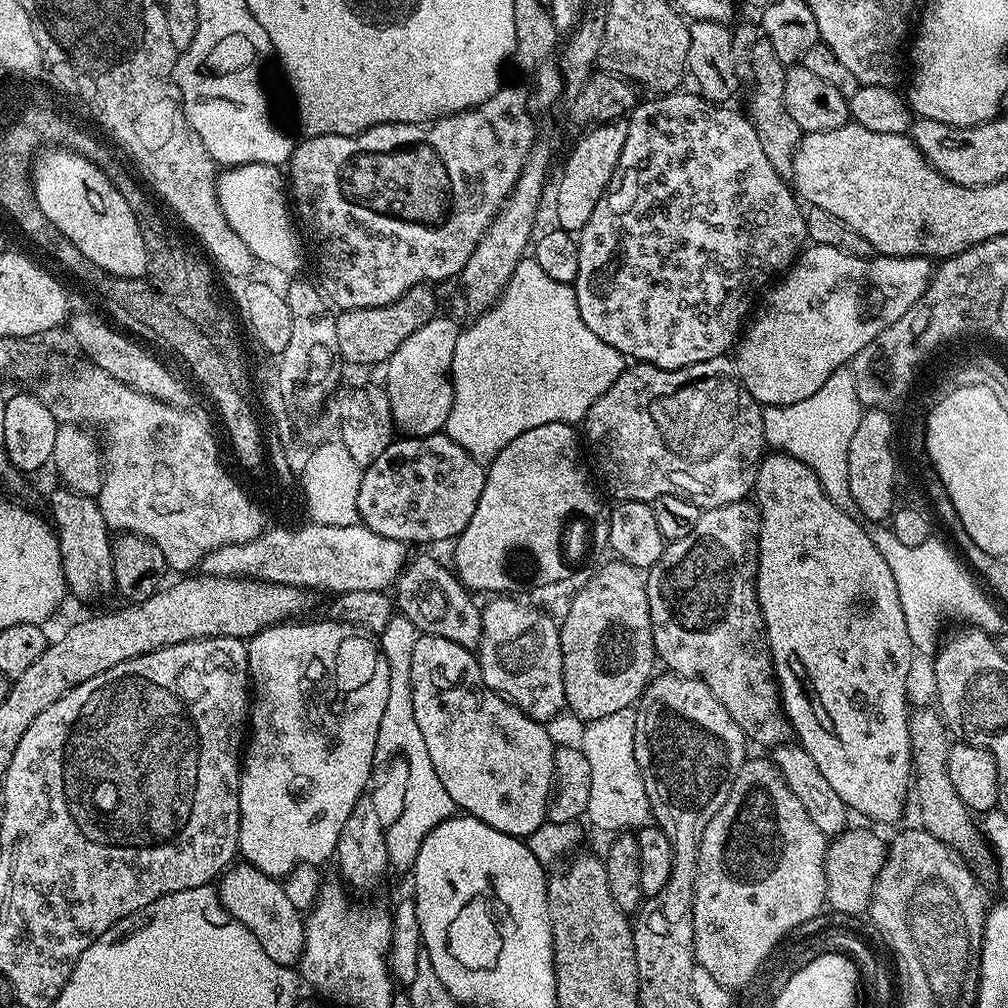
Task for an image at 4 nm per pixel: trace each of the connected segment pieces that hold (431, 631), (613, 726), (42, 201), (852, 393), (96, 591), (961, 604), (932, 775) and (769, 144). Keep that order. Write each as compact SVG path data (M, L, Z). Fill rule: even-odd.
M413 555L411 559L409 559L408 563L404 565L404 568L400 572L399 578L396 579L394 585L394 604L398 609L399 615L406 616L410 622L414 622L414 626L425 636L437 636L438 638L450 638L450 642L458 642L458 646L462 646L463 648L469 650L476 650L480 647L480 639L482 638L482 630L484 627L482 626L482 608L478 603L476 605L477 597L473 595L471 591L461 584L459 577L454 574L453 569L451 567L443 568L442 565L439 564L438 561L435 560L432 556L416 556Z
M631 707L618 710L618 714L610 714L606 718L587 721L578 741L580 751L586 754L586 762L590 762L590 802L586 820L611 834L639 830L649 823L652 815L646 786L634 758L637 715L637 709Z
M39 153L30 173L42 213L90 262L122 278L136 280L146 274L146 247L140 244L140 232L136 232L136 224L132 224L132 212L124 208L124 200L108 188L108 180L104 180L92 164L76 160L76 156Z
M845 366L832 372L830 378L810 398L784 405L771 405L762 411L764 442L769 449L798 458L818 478L822 490L843 512L852 512L850 494L850 438L858 430L862 405L856 389L856 375Z
M56 486L48 500L52 511L50 524L56 533L60 547L60 561L64 586L80 600L100 600L109 591L113 591L116 579L112 569L113 537L102 518L99 504L91 496L84 496L63 486Z
M884 526L873 527L870 535L882 558L886 558L886 566L890 566L894 582L898 582L898 598L902 614L906 614L906 630L910 630L910 642L917 653L932 654L937 651L938 641L941 639L940 623L947 616L952 620L965 620L965 625L989 634L1005 631L1004 616L999 612L1001 609L987 591L980 592L981 585L977 577L947 543L944 545L939 538L933 538L922 542L922 546L905 546Z
M913 711L908 717L908 729L914 765L914 800L915 803L916 800L920 803L919 823L924 831L934 834L934 838L938 838L965 861L976 865L982 863L987 856L989 859L990 845L985 833L978 830L977 821L976 824L972 821L975 820L973 813L969 812L968 807L962 802L958 790L954 790L954 782L950 782L948 773L950 733L939 711Z
M760 38L757 45L754 46L753 68L754 80L750 85L752 97L748 100L749 109L747 108L747 111L750 113L754 130L758 130L758 142L762 145L762 151L766 153L766 158L770 158L770 166L774 166L774 170L778 170L780 176L787 177L792 171L794 154L800 145L802 133L798 122L794 122L794 118L790 118L790 110L786 110L786 66L778 58L778 54L774 54L774 46L770 46L768 40Z

